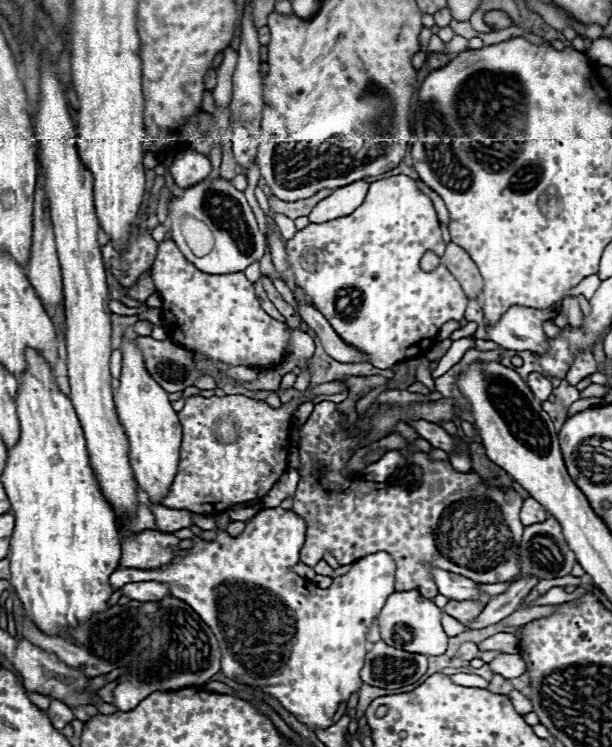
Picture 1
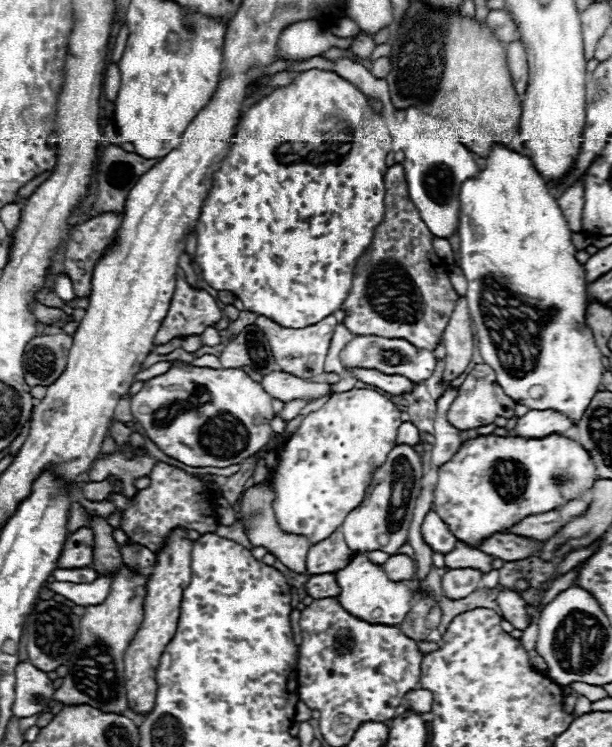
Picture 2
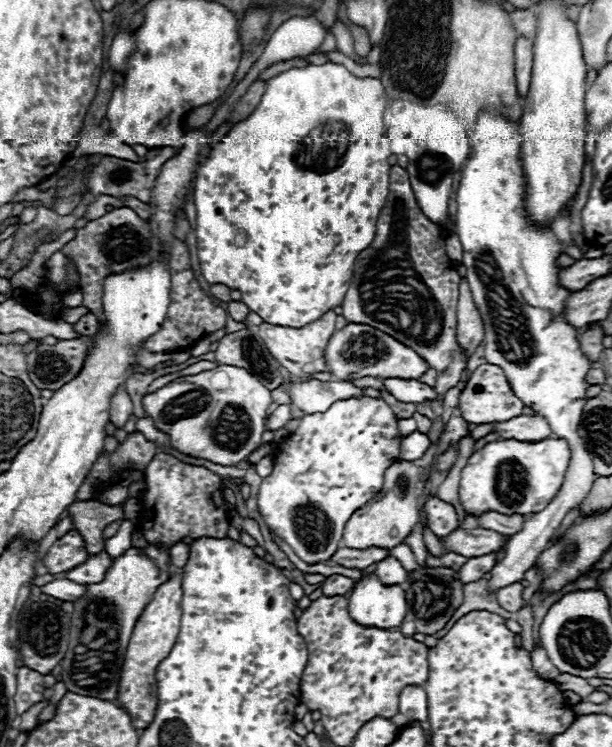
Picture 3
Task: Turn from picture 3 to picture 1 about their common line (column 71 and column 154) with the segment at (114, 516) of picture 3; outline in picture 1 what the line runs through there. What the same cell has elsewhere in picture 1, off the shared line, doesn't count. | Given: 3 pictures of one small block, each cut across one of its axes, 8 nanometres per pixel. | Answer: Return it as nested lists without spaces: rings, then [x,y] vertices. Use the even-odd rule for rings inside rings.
[[[150,504],[150,510],[156,516],[156,526],[160,532],[178,532],[182,528],[194,526],[194,512],[172,510],[162,504]]]

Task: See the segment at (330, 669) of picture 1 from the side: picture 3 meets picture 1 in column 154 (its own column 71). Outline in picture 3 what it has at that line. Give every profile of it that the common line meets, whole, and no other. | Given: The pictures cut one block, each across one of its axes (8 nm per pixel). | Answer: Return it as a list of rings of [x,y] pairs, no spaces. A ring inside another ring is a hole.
[[[102,550],[100,554],[94,554],[94,556],[88,556],[86,562],[78,564],[76,568],[68,570],[66,572],[66,578],[76,582],[76,584],[96,584],[96,582],[102,582],[104,580],[104,574],[106,570],[112,566],[112,558],[106,550]]]

